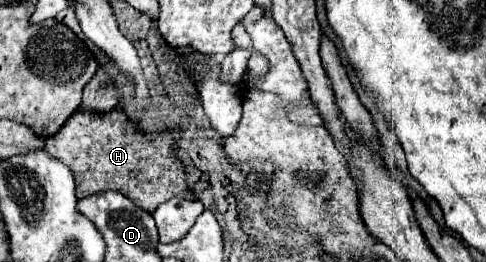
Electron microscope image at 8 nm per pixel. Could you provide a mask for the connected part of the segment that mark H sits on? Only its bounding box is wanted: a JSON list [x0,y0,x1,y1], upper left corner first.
[45,109,197,213]

